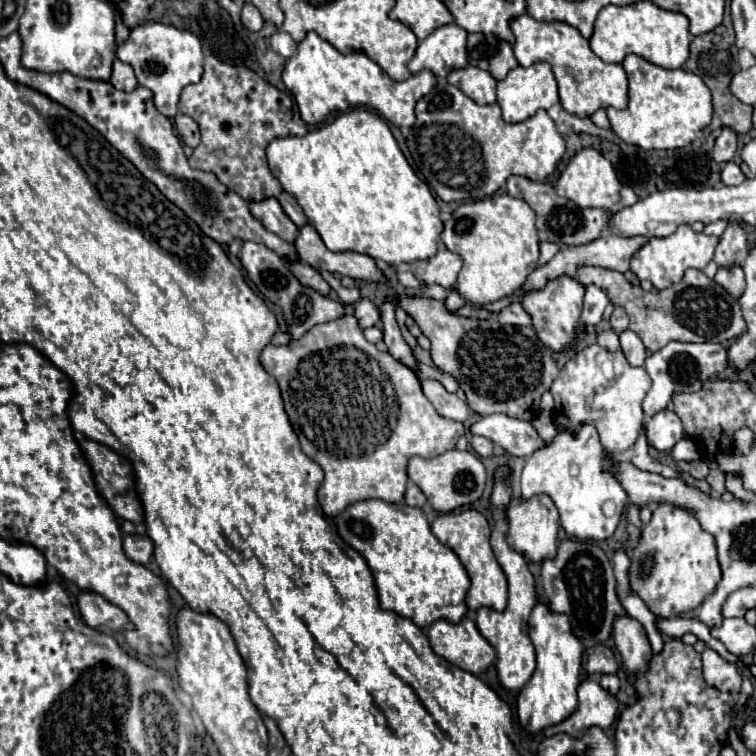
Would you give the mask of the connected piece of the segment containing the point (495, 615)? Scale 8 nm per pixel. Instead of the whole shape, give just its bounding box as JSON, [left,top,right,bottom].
[474,468,536,690]

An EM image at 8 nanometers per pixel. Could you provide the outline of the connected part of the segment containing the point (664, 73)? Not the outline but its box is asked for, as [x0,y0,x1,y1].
[606,54,712,150]

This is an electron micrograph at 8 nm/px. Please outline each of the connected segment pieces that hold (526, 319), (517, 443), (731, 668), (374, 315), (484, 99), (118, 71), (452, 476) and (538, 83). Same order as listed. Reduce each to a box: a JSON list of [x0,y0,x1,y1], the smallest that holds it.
[[498,302,532,326],[470,414,546,458],[702,648,742,692],[356,300,380,328],[448,66,496,104],[110,58,138,92],[408,450,486,512],[498,62,558,122]]

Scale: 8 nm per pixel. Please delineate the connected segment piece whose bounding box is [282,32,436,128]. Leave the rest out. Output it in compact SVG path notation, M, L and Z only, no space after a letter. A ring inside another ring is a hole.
M308 32L302 42L298 42L296 54L286 60L282 80L292 92L300 116L306 124L318 124L326 120L330 112L348 110L354 106L374 108L394 126L412 126L414 124L414 104L420 96L428 94L436 86L436 76L428 70L412 74L404 82L392 80L372 58L364 52L342 54L332 44L322 40L316 32Z

